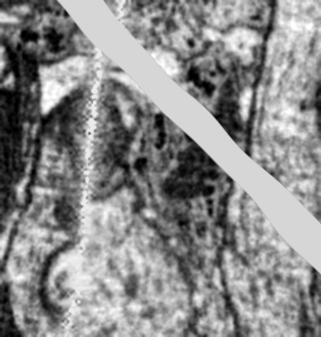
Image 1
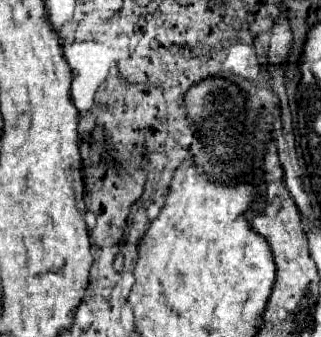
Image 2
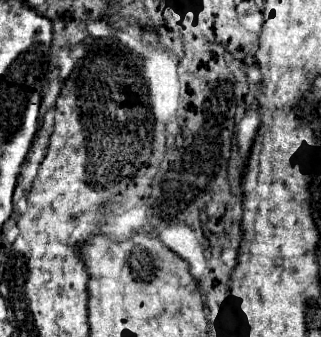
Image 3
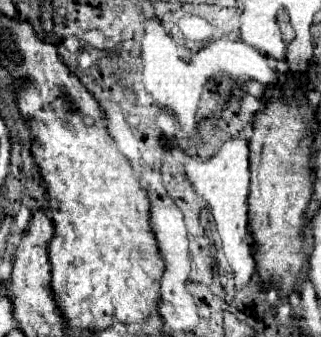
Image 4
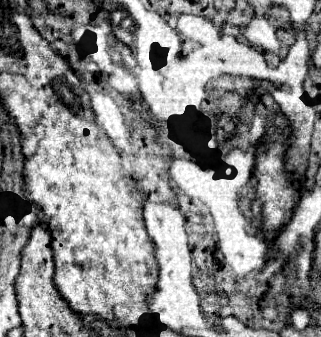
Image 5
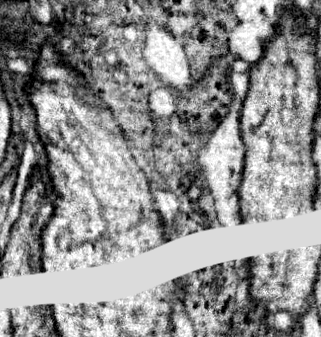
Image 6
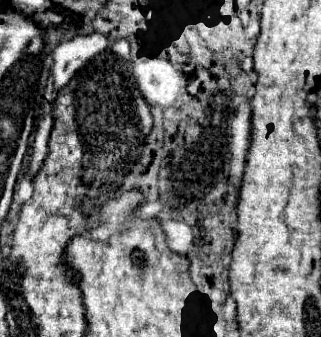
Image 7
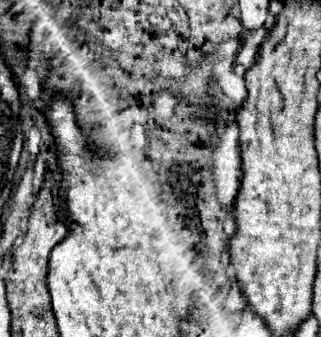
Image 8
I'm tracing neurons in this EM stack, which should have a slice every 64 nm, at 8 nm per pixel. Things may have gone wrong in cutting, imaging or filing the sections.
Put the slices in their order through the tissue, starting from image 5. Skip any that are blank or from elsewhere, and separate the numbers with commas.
5, 4, 6, 8, 2, 1, 7, 3

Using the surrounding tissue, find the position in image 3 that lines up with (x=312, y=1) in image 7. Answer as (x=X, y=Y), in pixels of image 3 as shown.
(x=312, y=1)

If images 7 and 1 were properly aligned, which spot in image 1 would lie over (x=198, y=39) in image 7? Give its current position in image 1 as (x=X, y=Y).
(x=209, y=22)

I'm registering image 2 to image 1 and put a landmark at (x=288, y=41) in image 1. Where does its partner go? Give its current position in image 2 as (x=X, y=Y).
(x=45, y=60)

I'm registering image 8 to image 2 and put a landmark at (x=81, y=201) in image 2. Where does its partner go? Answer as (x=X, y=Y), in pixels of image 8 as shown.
(x=235, y=195)

